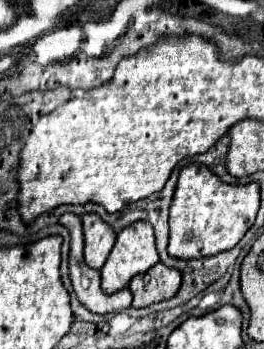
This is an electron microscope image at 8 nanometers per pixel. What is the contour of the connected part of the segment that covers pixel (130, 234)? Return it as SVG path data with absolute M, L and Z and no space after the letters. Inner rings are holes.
M135 221L125 227L101 269L101 287L105 293L115 293L131 281L131 277L157 265L155 233L151 223Z

